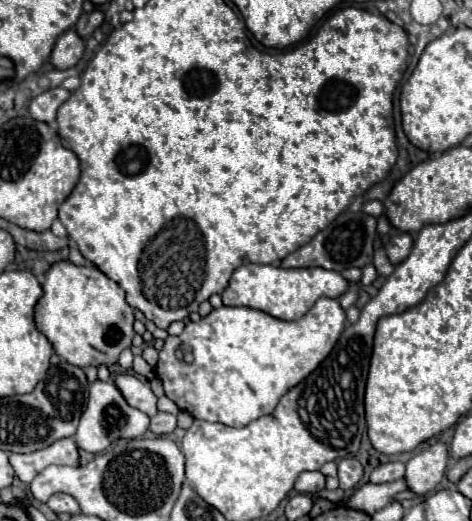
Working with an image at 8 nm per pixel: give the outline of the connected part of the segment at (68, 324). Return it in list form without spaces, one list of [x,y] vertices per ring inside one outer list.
[[[57,262],[45,274],[43,296],[35,306],[35,324],[49,338],[57,356],[69,364],[79,368],[117,364],[121,350],[131,348],[133,320],[133,308],[127,304],[123,288],[95,266]]]

